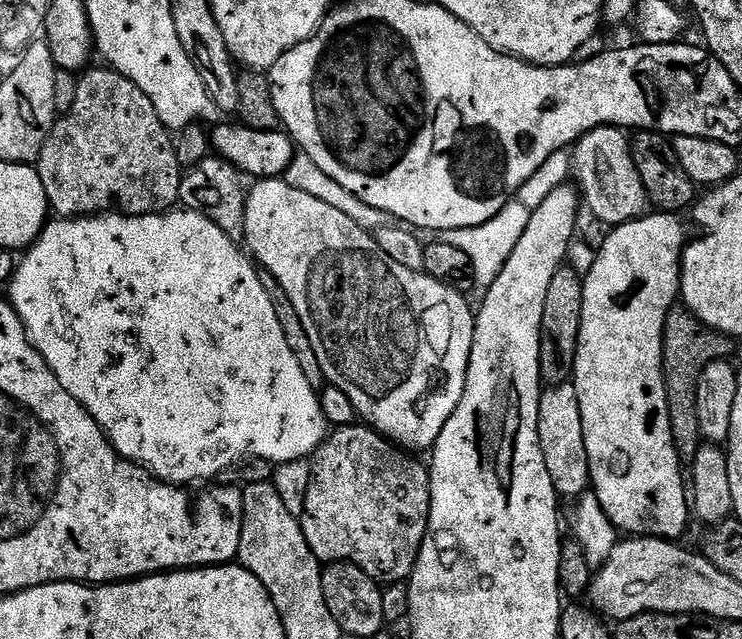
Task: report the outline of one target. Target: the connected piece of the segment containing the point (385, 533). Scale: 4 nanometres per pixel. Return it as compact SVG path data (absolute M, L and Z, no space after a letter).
M359 423L340 426L329 435L328 439L314 453L312 464L312 481L310 482L310 494L306 494L306 510L302 517L306 542L310 550L321 562L347 562L356 564L366 574L370 574L373 580L383 582L385 585L399 584L407 581L412 575L416 560L420 557L420 547L429 539L428 519L430 518L430 506L432 505L432 477L429 469L424 468L416 460L411 460L405 449L395 445L387 436L380 435L375 428L363 426Z

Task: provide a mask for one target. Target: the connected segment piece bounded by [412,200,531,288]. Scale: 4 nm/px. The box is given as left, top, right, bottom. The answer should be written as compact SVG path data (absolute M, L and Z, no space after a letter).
M511 200L494 218L483 223L482 226L459 228L456 231L432 231L429 228L413 229L416 241L428 247L432 244L455 246L458 250L465 250L474 266L477 283L484 288L492 285L500 275L502 268L507 264L514 252L516 242L522 238L529 220L531 211L519 200Z

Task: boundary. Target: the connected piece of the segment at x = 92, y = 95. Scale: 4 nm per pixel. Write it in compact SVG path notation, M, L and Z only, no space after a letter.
M93 67L91 70L85 71L83 75L79 77L75 104L57 119L55 128L53 128L51 134L48 135L48 141L44 144L44 148L40 152L38 171L42 178L42 186L46 190L49 209L60 218L87 218L89 216L99 216L101 214L154 216L175 209L180 199L182 169L178 162L176 141L173 133L169 132L168 127L162 122L162 118L158 118L158 110L154 110L154 102L150 102L148 95L142 90L138 90L138 86L134 82L130 82L130 78L126 78L121 72L115 71L111 67L99 67L100 68L96 69Z

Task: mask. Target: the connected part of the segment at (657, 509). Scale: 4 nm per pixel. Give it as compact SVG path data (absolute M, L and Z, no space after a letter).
M656 210L651 214L641 216L638 220L615 225L609 231L606 242L596 253L593 269L590 270L587 276L583 277L582 326L578 334L576 361L572 367L572 380L576 385L578 406L582 410L582 434L586 438L586 454L588 455L588 465L592 475L590 488L591 491L595 492L606 518L610 518L610 522L621 533L631 534L636 538L658 536L661 540L673 542L681 539L679 536L683 534L684 527L688 524L688 516L690 520L690 496L686 491L685 473L684 476L680 473L682 465L676 453L674 438L670 430L670 410L668 409L666 382L664 381L664 327L666 326L668 313L672 311L680 296L680 261L686 247L684 224L680 219L679 215Z

